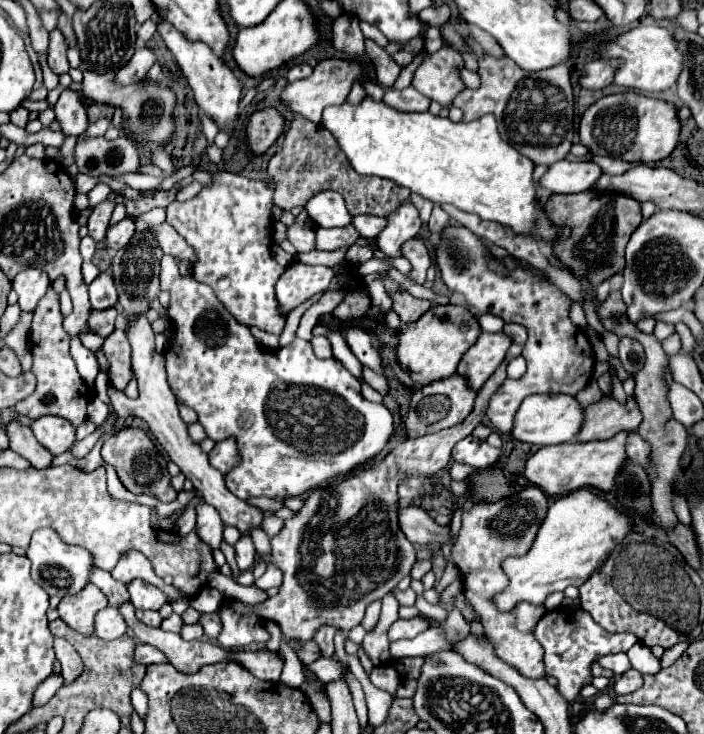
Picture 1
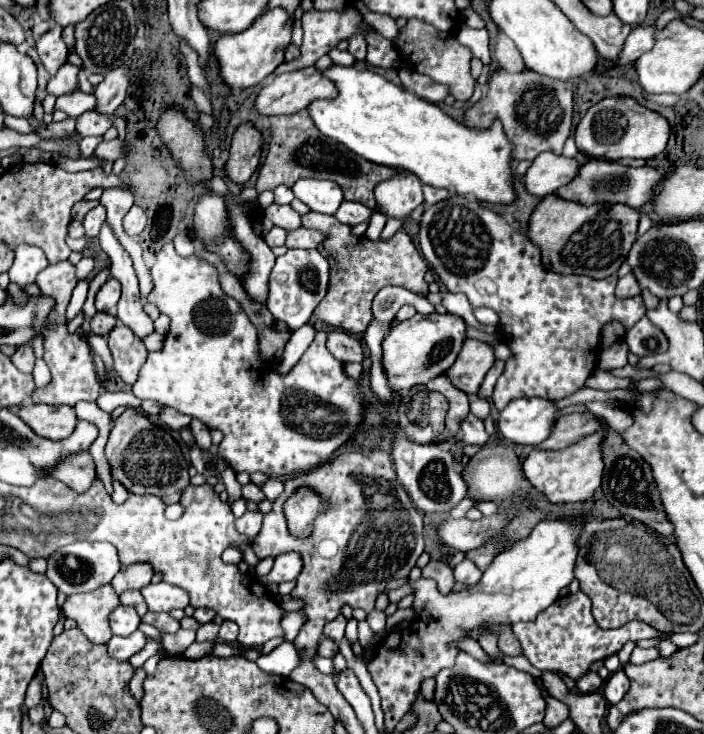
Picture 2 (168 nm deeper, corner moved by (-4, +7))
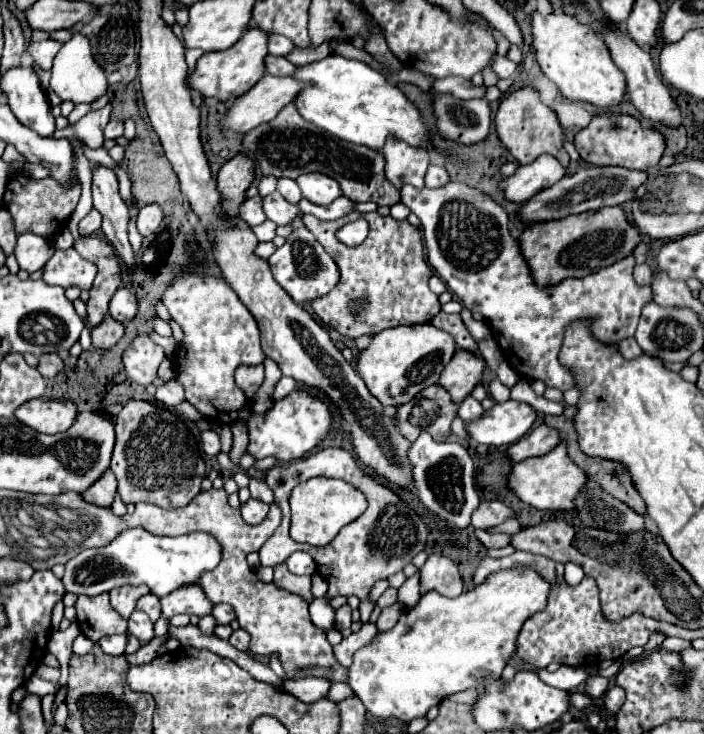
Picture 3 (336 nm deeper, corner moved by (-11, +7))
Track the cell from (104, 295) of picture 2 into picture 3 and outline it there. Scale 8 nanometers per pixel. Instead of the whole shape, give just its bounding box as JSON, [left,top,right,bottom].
[109,287,137,321]

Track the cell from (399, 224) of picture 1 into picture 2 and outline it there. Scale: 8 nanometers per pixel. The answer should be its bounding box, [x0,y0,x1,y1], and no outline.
[376,169,422,219]

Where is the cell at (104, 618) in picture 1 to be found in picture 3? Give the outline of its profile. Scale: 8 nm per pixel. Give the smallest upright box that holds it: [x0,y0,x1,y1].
[129,611,153,643]

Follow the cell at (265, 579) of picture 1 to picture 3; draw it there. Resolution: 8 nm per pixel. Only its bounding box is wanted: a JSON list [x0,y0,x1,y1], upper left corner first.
[287,551,317,575]

